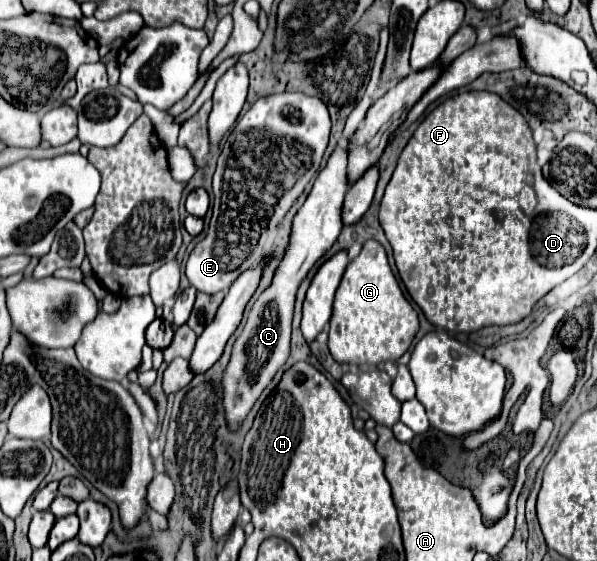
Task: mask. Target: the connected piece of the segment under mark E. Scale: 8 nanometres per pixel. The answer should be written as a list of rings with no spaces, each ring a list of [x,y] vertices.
[[[301,92],[259,98],[245,112],[231,130],[217,162],[213,176],[215,212],[207,236],[191,250],[187,260],[185,274],[191,286],[205,294],[227,290],[241,274],[239,266],[261,256],[265,246],[263,230],[267,240],[269,230],[287,214],[313,172],[319,170],[329,130],[327,106],[319,98]]]

